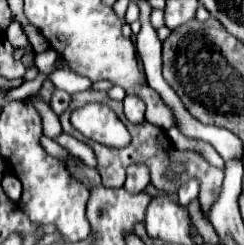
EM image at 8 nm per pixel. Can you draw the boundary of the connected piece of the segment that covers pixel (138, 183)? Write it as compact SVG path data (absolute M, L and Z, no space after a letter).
M130 165L128 167L128 177L126 177L126 189L130 193L140 193L144 187L150 183L150 171L146 165Z

